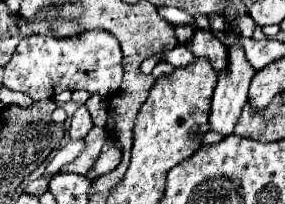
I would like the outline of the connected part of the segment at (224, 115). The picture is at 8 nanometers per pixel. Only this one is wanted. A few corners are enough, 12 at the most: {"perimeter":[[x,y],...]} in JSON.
{"perimeter":[[229,46],[219,74],[209,132],[233,134],[255,68],[241,46]]}

